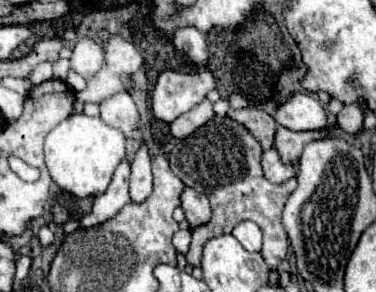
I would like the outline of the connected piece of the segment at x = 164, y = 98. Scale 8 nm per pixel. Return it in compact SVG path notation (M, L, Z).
M163 71L151 97L153 113L161 121L175 121L181 113L199 105L211 89L215 89L215 77L211 71L199 71L193 75Z

